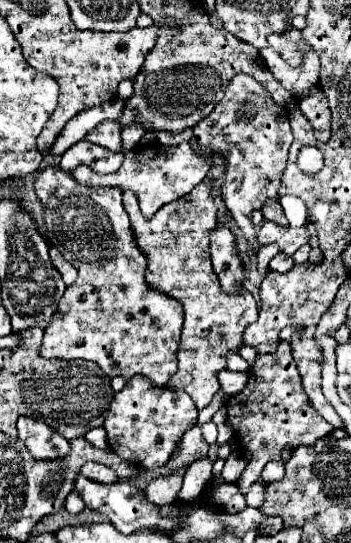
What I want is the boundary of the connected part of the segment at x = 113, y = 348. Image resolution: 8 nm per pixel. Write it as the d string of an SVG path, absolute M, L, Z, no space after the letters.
M51 164L45 170L37 172L33 186L37 198L45 208L45 234L49 244L61 250L63 258L69 260L79 272L77 280L65 290L63 298L57 304L57 312L45 328L43 344L39 350L41 356L49 360L83 358L95 362L109 378L123 376L125 380L129 380L131 376L141 374L153 380L157 386L165 386L177 370L177 348L183 326L183 308L181 302L161 292L155 292L145 284L145 256L133 240L129 216L125 214L125 208L121 204L121 190L97 190L81 186L69 172L61 170L61 166L57 164Z

